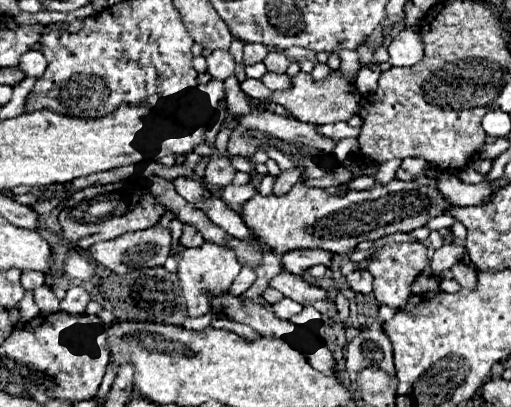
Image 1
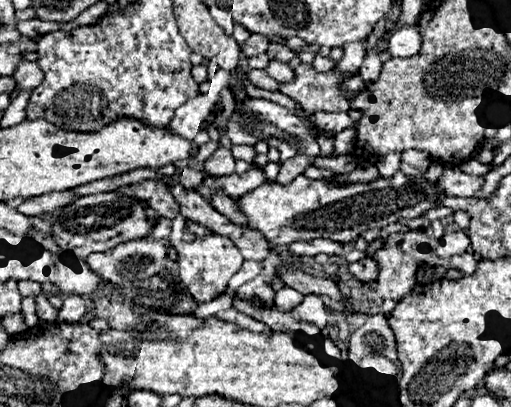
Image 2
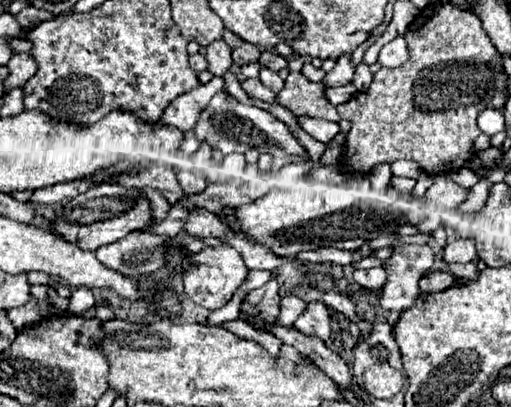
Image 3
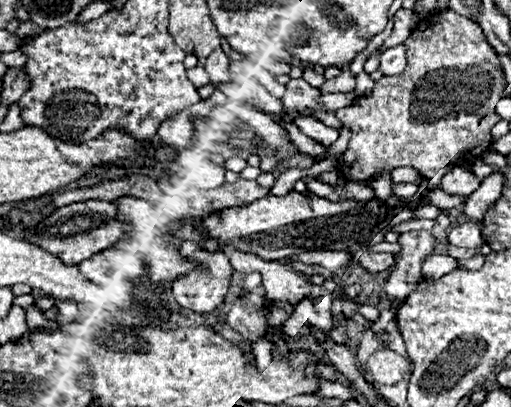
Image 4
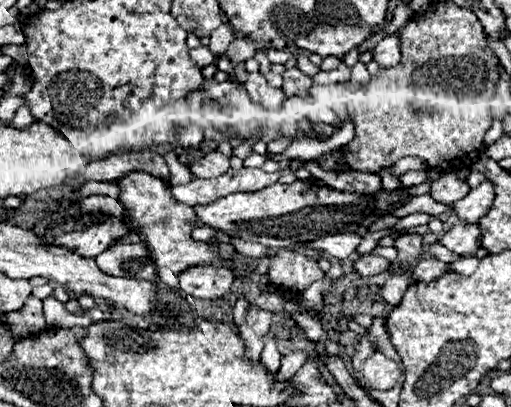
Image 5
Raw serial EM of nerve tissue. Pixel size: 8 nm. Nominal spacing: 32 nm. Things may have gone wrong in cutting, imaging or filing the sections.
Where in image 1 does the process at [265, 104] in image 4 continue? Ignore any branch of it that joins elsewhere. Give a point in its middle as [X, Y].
[254, 88]

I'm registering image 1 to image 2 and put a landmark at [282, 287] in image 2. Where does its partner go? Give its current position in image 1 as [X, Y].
[280, 296]

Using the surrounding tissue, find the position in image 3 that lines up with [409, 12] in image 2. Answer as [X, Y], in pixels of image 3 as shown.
[400, 20]

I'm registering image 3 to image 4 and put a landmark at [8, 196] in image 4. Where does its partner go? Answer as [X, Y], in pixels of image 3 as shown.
[25, 184]

